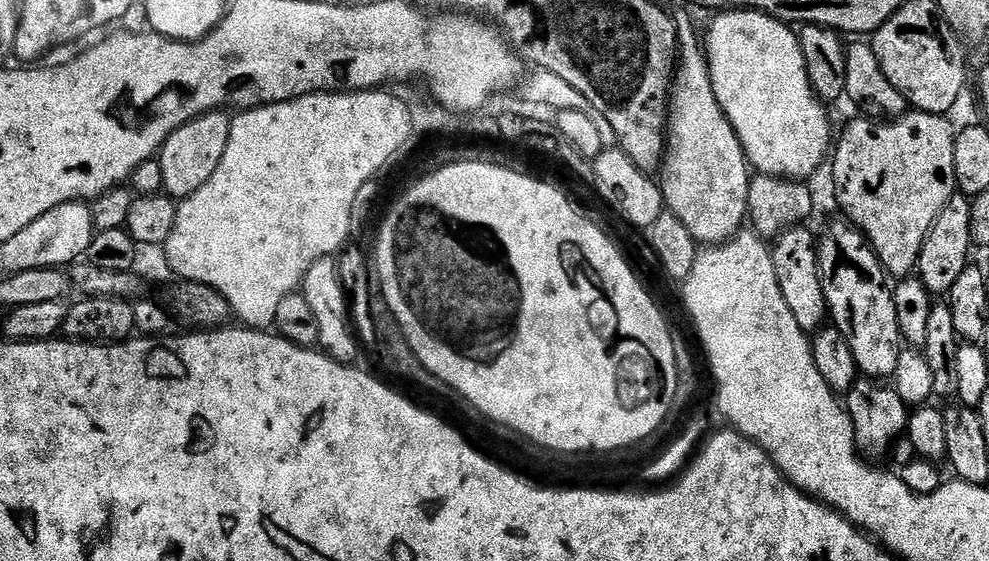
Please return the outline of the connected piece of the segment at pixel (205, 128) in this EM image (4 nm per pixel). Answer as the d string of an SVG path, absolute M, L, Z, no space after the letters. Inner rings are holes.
M217 110L186 122L178 130L174 130L174 134L170 134L170 138L161 146L158 153L164 192L169 197L183 198L194 194L202 190L202 186L206 186L210 178L214 178L218 162L222 162L222 154L226 154L231 129L231 119L223 111Z

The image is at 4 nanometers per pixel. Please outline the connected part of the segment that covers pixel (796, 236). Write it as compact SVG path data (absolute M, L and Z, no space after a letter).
M797 226L788 229L781 236L775 237L770 251L774 262L774 274L778 278L782 298L786 298L786 306L790 306L790 314L794 314L794 319L797 320L798 326L803 332L809 334L819 332L821 328L825 327L830 313L826 294L822 290L818 240L812 237L808 226Z

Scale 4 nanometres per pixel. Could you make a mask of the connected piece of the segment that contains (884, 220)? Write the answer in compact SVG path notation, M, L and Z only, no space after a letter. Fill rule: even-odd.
M909 111L901 120L891 122L877 122L871 118L859 118L844 133L840 136L840 141L835 141L834 155L831 157L830 165L832 164L832 184L836 187L836 200L840 203L840 208L848 223L855 228L860 229L862 235L868 239L868 243L872 245L876 252L876 257L879 258L880 264L884 268L885 273L889 277L908 278L917 271L920 263L920 251L926 242L926 238L930 234L932 224L938 218L938 214L942 214L942 210L952 200L952 197L957 195L956 175L954 174L954 142L956 141L957 129L952 128L952 124L948 121L949 117L944 114L935 112L917 112Z

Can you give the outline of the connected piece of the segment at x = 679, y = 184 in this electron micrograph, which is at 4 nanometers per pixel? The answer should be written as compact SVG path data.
M675 13L674 19L678 63L668 97L668 131L658 183L667 211L682 218L697 245L715 246L731 240L745 227L750 165L735 130L716 100L701 33L700 36L696 33L690 13Z

